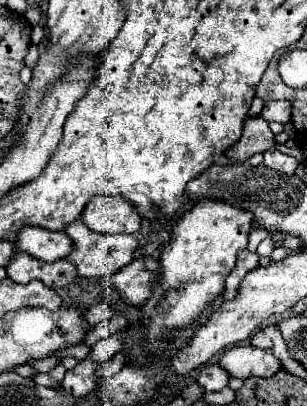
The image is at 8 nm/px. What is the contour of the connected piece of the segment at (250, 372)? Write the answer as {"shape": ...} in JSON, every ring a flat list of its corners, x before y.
{"shape":[[232,346,226,350,218,362,234,378,270,378,280,370,280,360,262,348,254,346]]}

